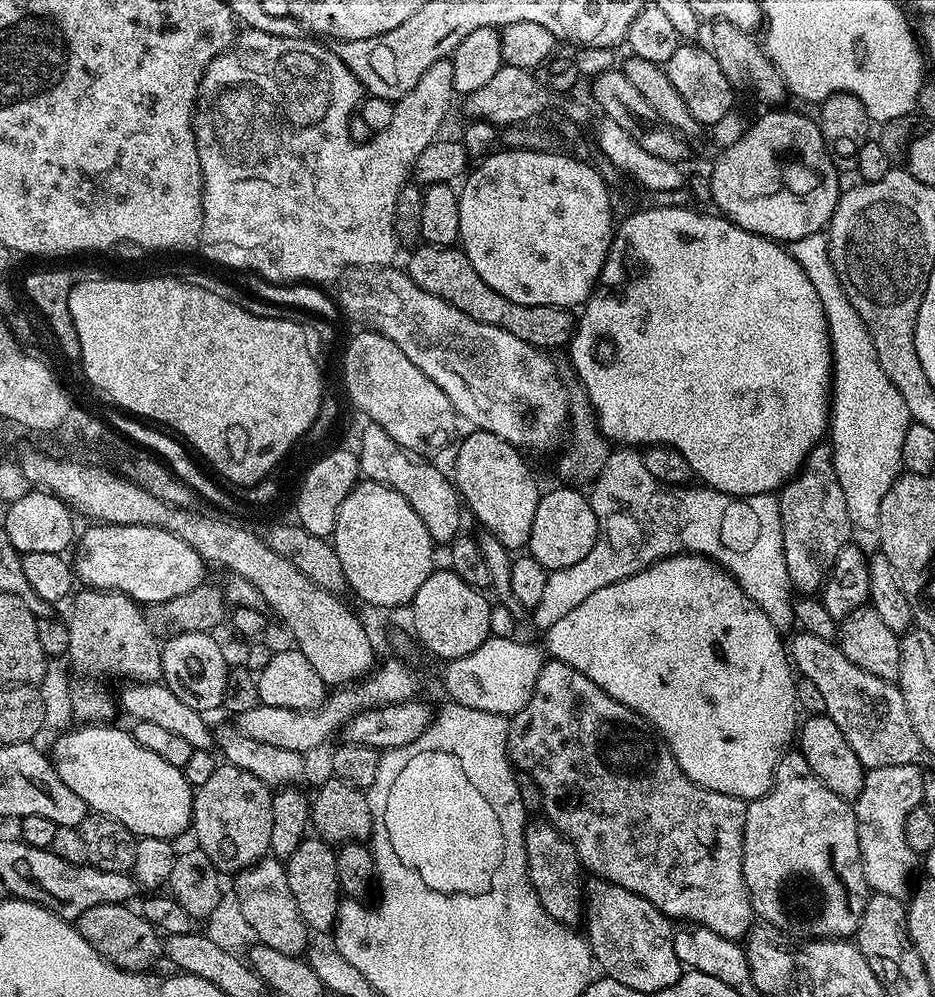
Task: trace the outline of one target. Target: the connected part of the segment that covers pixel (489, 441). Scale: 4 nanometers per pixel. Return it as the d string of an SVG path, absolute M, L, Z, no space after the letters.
M472 430L469 433L456 452L456 476L454 472L456 491L460 493L467 511L469 508L476 515L476 520L485 533L496 538L506 549L523 549L530 538L530 526L534 526L534 510L538 510L542 488L536 485L527 462L520 457L523 456L521 449L489 432Z

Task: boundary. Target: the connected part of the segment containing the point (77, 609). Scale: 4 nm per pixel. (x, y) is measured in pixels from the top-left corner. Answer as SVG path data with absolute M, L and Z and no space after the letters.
M89 587L80 591L71 597L72 613L66 616L70 630L67 659L71 667L80 672L93 672L96 676L125 676L128 682L150 684L159 681L162 640L153 632L145 609L124 592Z

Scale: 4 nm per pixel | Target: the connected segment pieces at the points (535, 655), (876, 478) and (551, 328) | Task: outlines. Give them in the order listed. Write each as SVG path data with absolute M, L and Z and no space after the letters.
M489 635L478 650L470 650L462 658L454 658L443 665L444 668L444 688L448 691L448 696L453 705L470 710L486 710L490 714L513 717L530 702L530 698L536 689L540 665L545 663L546 656L543 656L532 644L519 644L516 640L511 640L508 636Z
M815 232L801 240L791 241L792 257L810 278L814 290L818 290L818 302L822 302L822 310L828 323L828 341L832 347L832 383L830 385L830 447L834 474L838 474L838 486L842 486L842 494L846 496L846 510L850 514L853 525L857 529L879 529L882 498L886 498L886 490L902 475L902 438L910 423L906 410L906 402L902 402L902 394L894 390L894 382L886 378L886 370L878 366L878 358L874 350L874 342L870 338L868 328L858 318L858 310L850 306L846 294L840 285L838 274L828 257L828 238L824 232Z
M421 243L413 247L411 252L412 257L406 265L409 278L422 290L426 290L426 294L434 294L434 298L450 302L454 310L462 310L462 314L474 318L474 322L498 326L514 334L514 338L541 350L567 349L571 345L572 336L576 333L577 317L569 309L554 306L522 306L518 302L510 302L510 298L502 298L498 290L490 290L490 286L482 282L482 274L474 270L470 258L459 247L439 248L433 244Z

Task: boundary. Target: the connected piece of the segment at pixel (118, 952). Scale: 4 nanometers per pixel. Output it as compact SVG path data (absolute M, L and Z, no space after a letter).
M103 904L90 906L86 914L75 921L74 927L80 931L82 938L94 946L101 958L111 962L115 968L127 972L148 972L155 969L162 954L162 936L135 907L128 904Z

